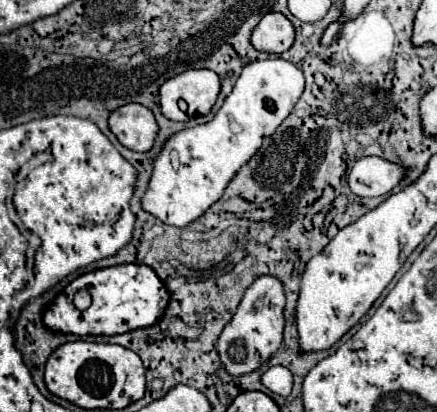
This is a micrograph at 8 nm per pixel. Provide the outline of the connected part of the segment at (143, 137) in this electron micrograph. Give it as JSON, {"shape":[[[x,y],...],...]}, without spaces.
{"shape":[[[135,103],[115,109],[115,113],[111,113],[109,117],[109,127],[117,135],[121,145],[139,153],[147,153],[159,133],[153,111],[145,105]]]}

